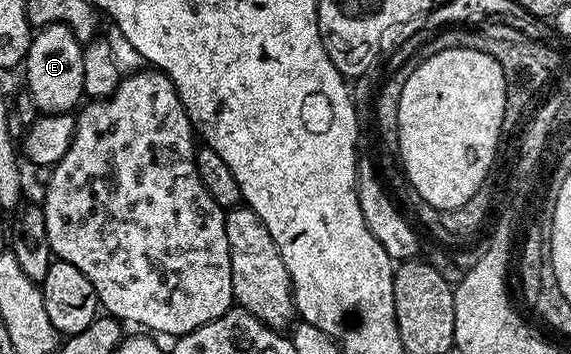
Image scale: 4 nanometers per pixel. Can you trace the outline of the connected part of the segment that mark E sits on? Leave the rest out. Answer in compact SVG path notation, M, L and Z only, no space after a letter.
M51 24L33 35L22 61L22 69L24 68L24 80L28 83L28 92L32 95L33 102L40 107L41 113L68 114L85 99L82 82L83 57L83 47L76 41L74 34L66 30L66 26Z

